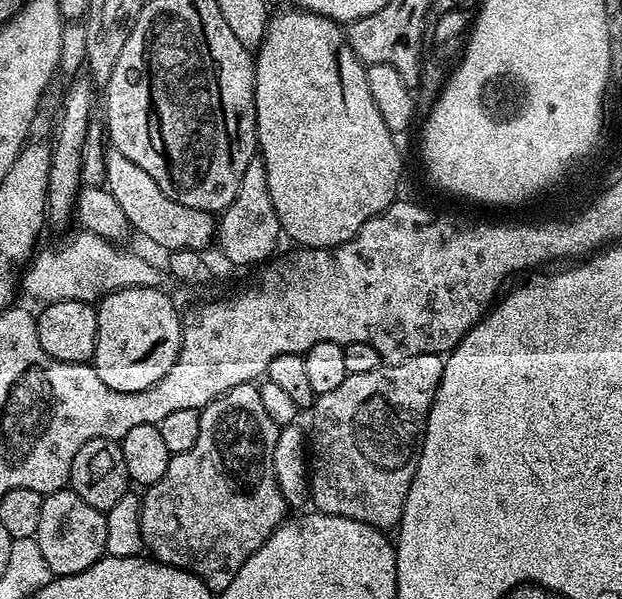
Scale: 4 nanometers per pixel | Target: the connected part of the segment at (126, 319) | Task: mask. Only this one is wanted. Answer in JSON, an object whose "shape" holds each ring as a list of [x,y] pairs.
{"shape":[[[150,286],[149,288],[125,288],[115,290],[98,303],[97,313],[99,323],[97,324],[97,344],[95,345],[95,356],[93,365],[97,376],[105,380],[109,388],[113,388],[122,394],[141,392],[169,372],[179,355],[179,349],[183,343],[183,323],[181,314],[175,311],[171,298],[162,294],[162,289]]]}

